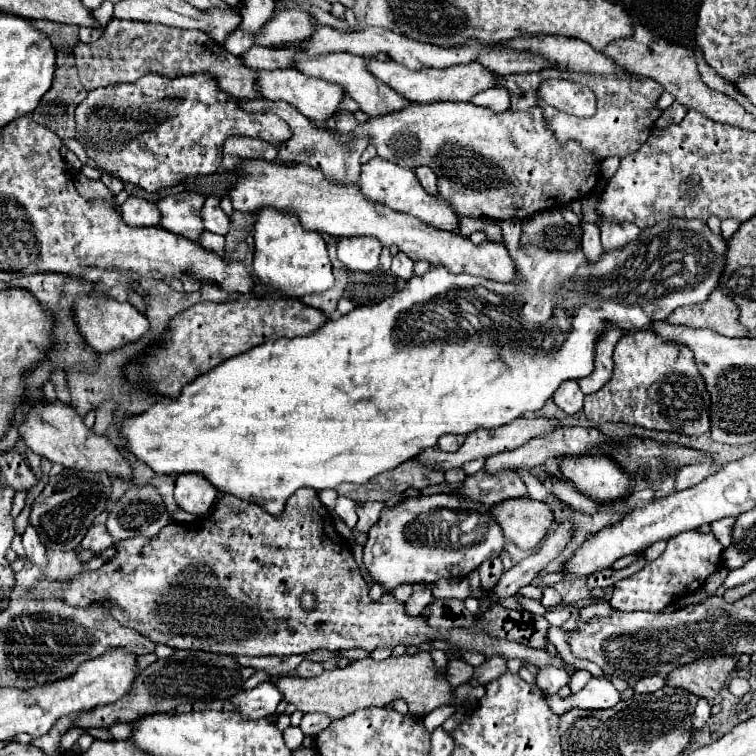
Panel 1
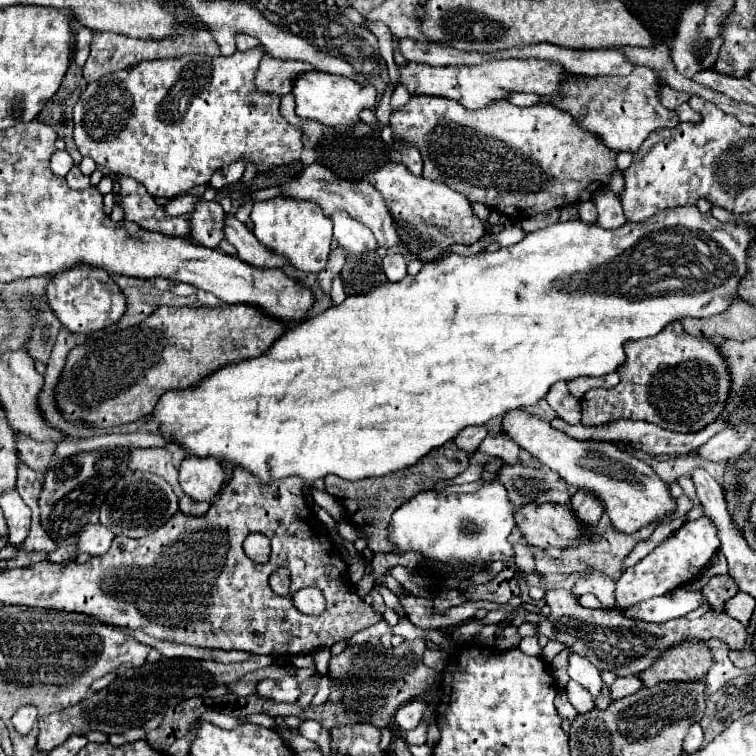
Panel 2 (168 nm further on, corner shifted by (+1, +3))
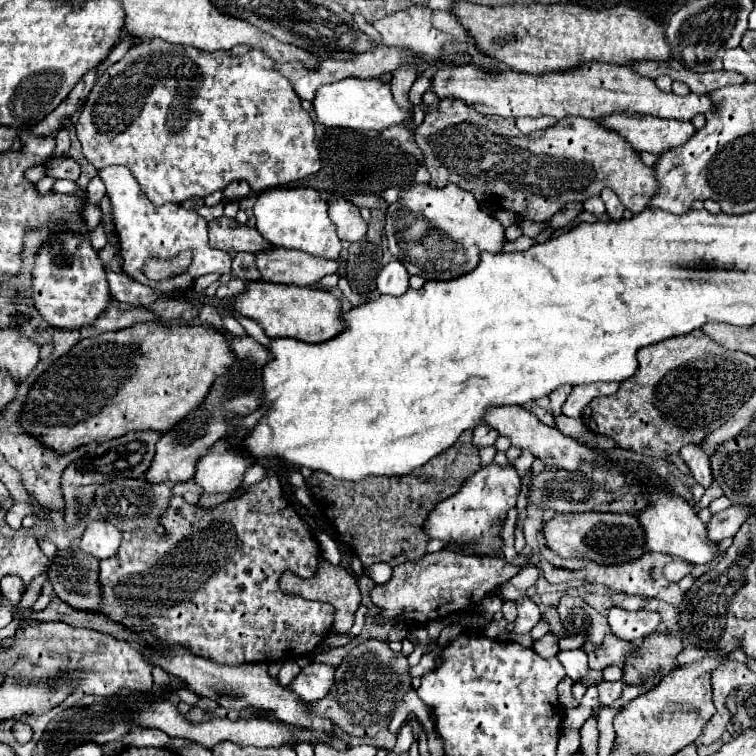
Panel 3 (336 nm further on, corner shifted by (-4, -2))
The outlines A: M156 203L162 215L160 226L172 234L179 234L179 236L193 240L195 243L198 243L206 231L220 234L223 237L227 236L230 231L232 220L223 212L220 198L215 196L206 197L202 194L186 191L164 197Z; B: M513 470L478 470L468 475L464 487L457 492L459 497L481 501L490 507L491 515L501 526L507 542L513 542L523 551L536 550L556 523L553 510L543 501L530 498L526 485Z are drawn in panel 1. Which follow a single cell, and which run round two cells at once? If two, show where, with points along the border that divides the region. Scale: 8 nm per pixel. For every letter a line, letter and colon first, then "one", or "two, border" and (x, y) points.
A: two, border (206, 197), (201, 209), (202, 223), (206, 230)
B: two, border (527, 495), (512, 497), (490, 507)

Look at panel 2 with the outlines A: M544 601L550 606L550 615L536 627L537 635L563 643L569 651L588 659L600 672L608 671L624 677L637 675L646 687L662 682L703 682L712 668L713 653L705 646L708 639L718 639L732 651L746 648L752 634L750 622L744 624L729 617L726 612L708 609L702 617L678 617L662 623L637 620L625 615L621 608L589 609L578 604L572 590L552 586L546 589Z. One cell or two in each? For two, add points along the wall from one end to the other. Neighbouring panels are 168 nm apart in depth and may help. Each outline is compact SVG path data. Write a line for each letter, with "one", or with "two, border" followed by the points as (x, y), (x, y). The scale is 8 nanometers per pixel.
A: two, border (704, 644), (702, 642), (687, 641), (671, 646), (638, 675)

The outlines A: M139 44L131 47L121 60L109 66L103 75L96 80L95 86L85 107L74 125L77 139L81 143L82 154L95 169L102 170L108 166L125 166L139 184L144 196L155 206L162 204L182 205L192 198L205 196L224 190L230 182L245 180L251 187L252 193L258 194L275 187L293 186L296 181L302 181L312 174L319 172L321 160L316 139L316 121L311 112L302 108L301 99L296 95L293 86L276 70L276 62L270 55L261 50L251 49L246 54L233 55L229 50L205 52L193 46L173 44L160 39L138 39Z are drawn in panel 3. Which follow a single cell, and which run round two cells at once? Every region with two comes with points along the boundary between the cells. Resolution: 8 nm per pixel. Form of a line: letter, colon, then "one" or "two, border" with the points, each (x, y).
A: one

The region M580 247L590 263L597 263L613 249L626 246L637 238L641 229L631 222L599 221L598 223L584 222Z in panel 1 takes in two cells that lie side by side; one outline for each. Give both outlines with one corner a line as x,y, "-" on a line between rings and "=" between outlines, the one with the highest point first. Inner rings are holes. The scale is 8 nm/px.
599,221
598,225
605,255
611,254
613,249
626,246
641,232
641,229
631,222
=
584,222
582,225
582,236
580,247
590,263
597,263
605,256
600,238
598,223

